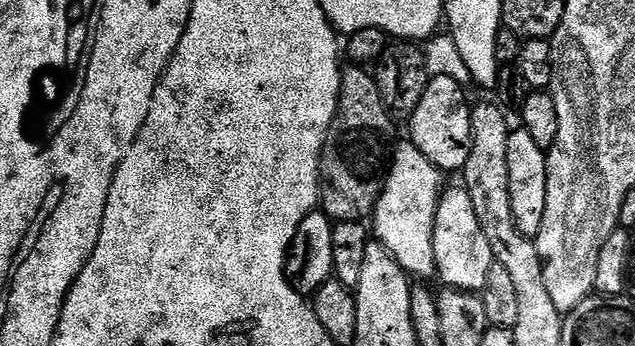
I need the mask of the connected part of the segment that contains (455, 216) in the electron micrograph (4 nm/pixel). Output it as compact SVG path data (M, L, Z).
M449 185L440 196L434 220L434 260L439 281L444 281L445 287L473 292L483 290L494 259L486 235L482 233L482 224L478 224L478 216L474 216L474 203L463 185Z

